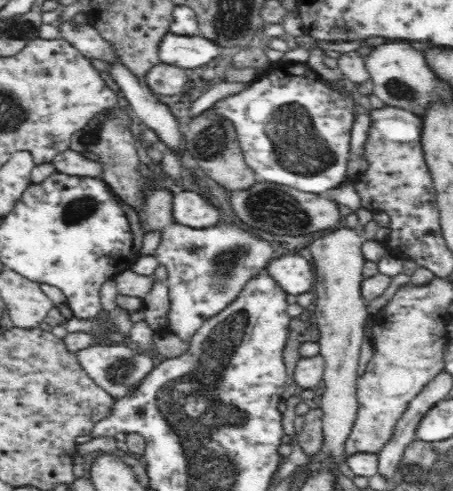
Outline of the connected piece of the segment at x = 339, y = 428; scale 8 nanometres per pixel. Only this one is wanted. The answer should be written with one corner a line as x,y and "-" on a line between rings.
341,227
328,230
323,237
315,239
310,245
312,260
316,266
318,282
318,302
316,302
316,318
320,326
321,360
324,360
324,394
322,394
323,418
321,419
321,443
328,452
336,458
336,462
346,460
345,442
351,433
359,407
357,397
358,358
364,336
364,324
370,317
367,312
367,302
362,299
362,273
366,257
362,253
362,243
365,241
356,228

